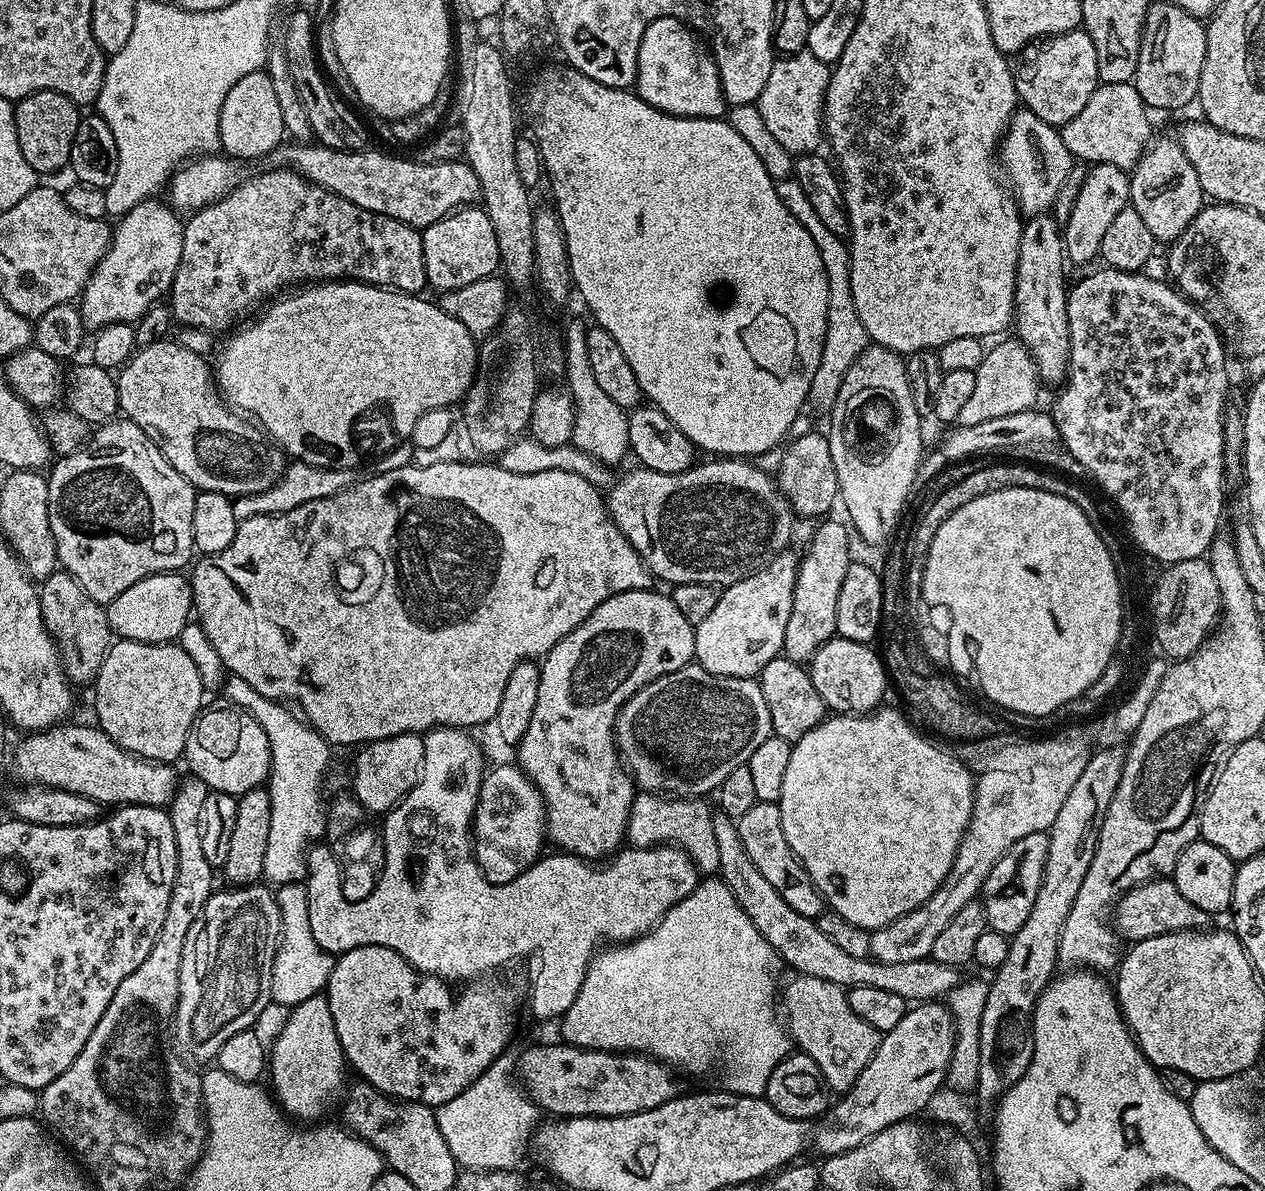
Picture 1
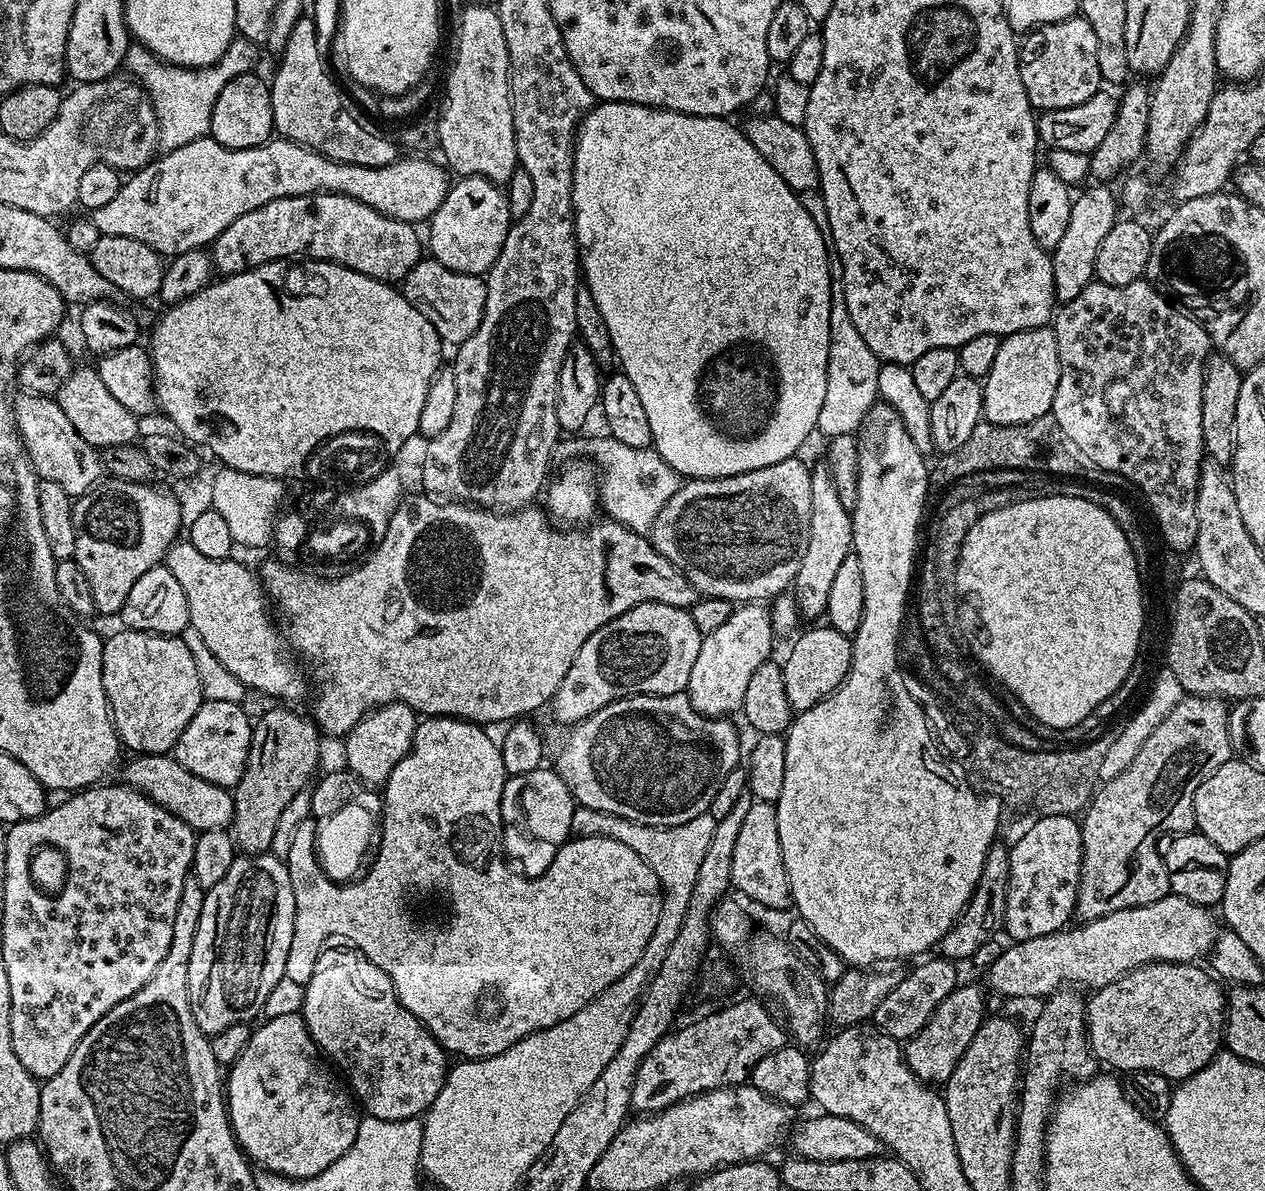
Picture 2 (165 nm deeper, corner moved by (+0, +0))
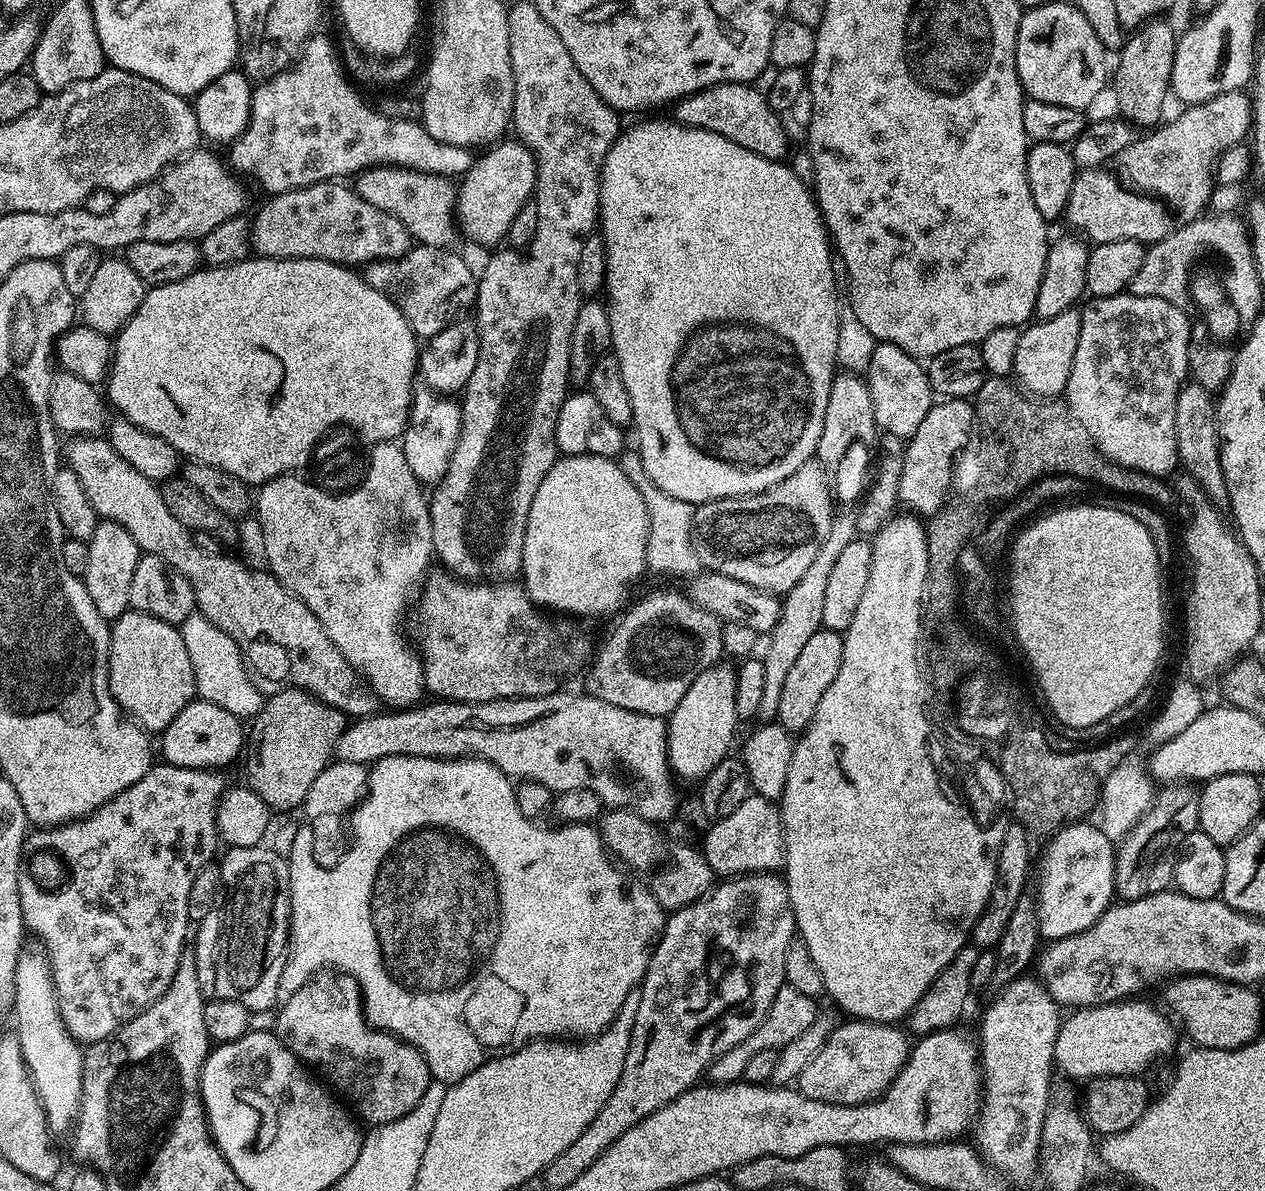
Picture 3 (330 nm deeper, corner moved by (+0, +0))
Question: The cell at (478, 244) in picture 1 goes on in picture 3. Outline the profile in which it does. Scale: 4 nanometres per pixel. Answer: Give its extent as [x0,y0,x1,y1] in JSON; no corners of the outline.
[456,139,536,244]

